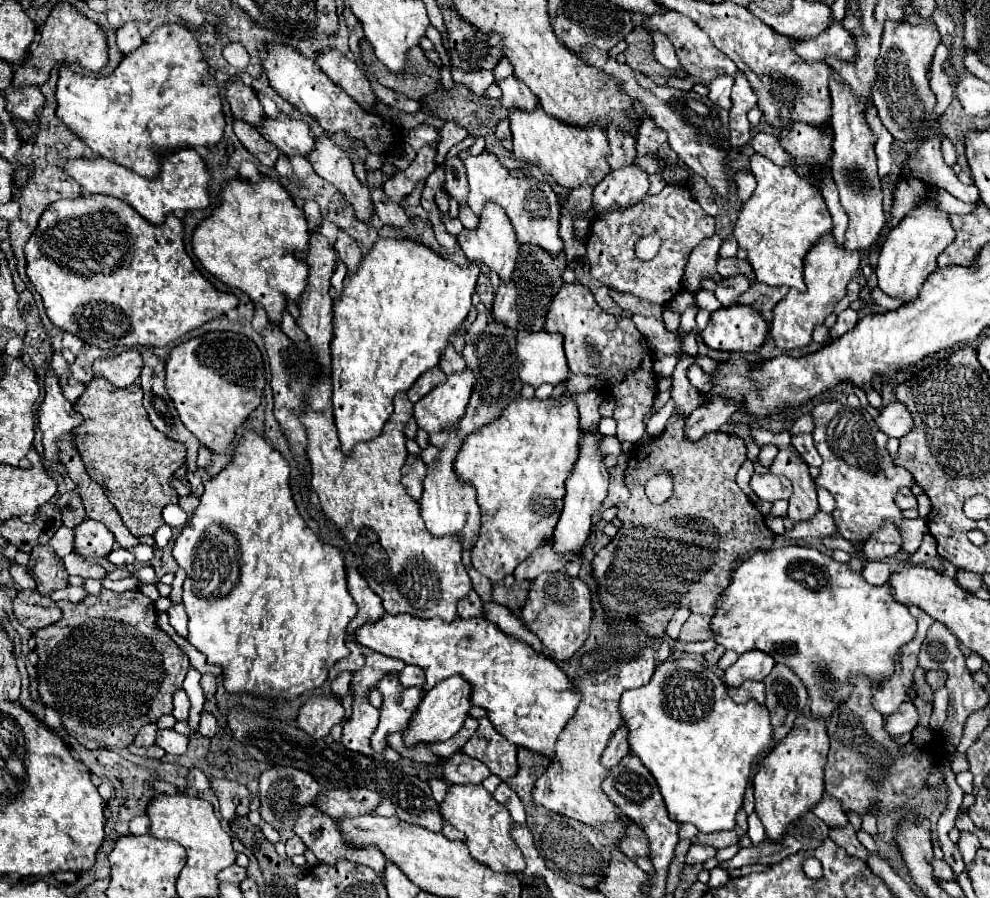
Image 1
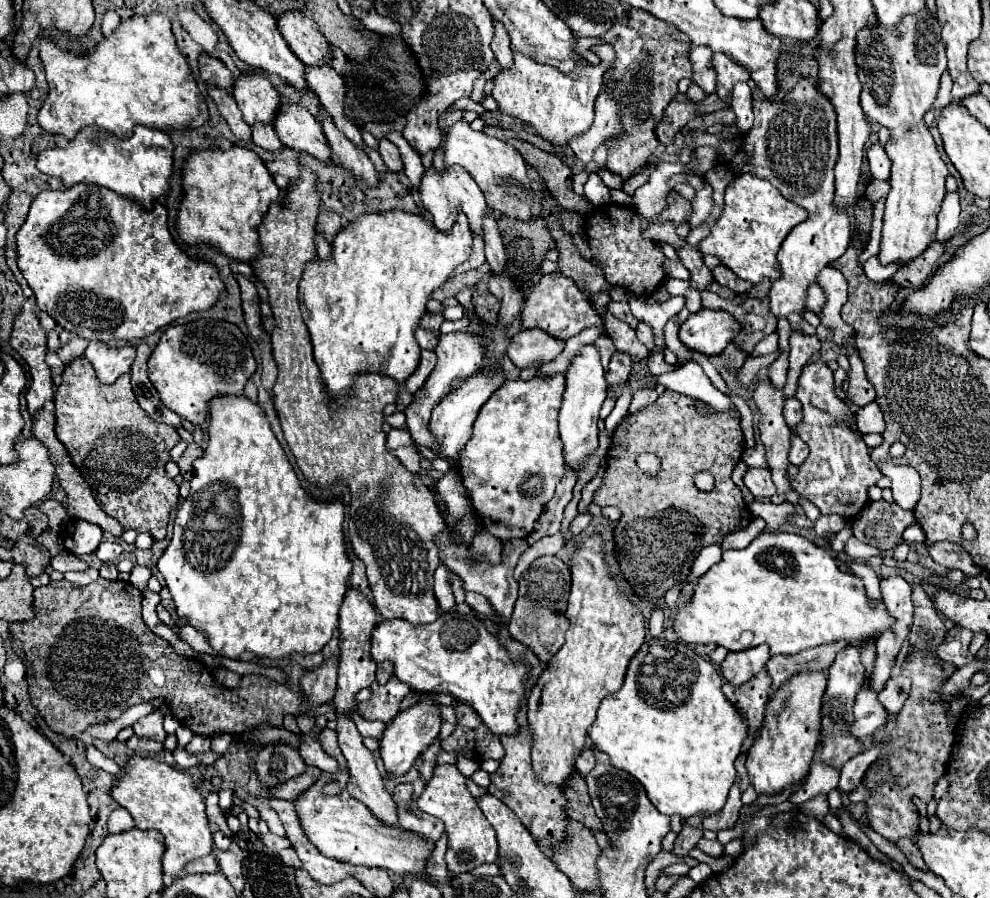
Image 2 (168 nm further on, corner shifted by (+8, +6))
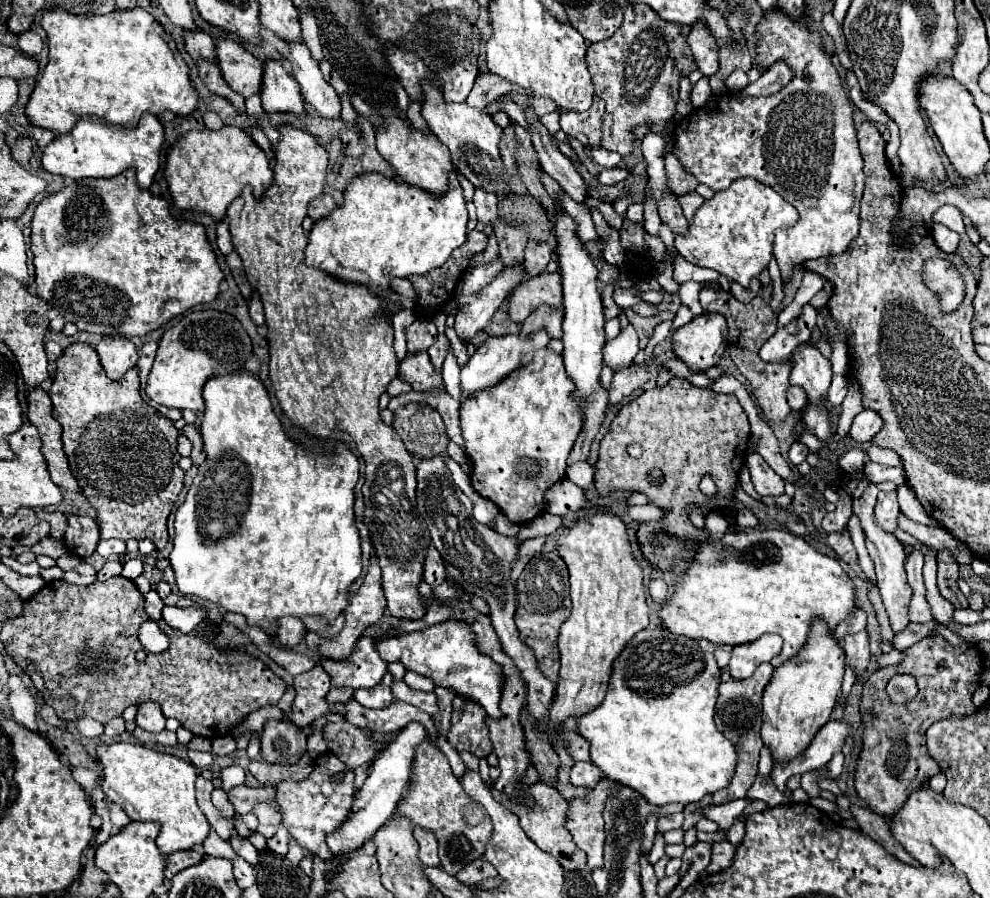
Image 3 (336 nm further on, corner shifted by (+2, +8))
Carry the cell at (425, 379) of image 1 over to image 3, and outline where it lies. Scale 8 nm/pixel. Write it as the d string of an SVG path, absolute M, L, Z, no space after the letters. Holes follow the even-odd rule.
M438 335L438 341L428 349L428 355L436 369L442 369L446 353L448 353L448 339L446 339L446 335Z

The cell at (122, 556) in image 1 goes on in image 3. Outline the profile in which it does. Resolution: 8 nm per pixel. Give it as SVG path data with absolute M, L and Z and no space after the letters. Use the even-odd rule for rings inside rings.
M100 539L96 553L104 559L118 559L122 553L126 553L126 545L122 539Z

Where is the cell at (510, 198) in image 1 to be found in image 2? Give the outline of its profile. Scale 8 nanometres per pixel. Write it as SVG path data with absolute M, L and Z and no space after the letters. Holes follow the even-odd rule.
M460 119L454 127L448 129L444 165L446 165L446 169L454 167L454 165L464 167L472 175L472 179L480 185L480 189L488 201L488 207L496 215L516 217L522 221L530 221L534 217L532 215L534 191L532 191L530 179L526 175L528 165L524 163L522 155L508 143L488 137L482 131L474 131L474 129L470 129L470 125L464 119Z

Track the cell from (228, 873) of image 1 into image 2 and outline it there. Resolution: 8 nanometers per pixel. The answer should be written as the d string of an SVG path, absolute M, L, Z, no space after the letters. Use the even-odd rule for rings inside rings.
M208 855L200 861L192 861L186 865L186 873L218 873L220 865L214 855Z

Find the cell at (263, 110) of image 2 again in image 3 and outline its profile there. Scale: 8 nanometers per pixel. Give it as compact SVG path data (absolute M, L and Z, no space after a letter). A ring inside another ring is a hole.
M226 35L216 39L216 59L226 83L248 97L260 93L262 85L262 61L258 61L246 47Z

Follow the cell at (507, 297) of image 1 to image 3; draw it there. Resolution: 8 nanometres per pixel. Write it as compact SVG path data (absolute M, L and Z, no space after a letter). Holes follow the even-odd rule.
M476 187L472 201L476 205L476 215L480 223L490 225L494 223L494 219L498 219L498 209L496 209L498 197L494 193L488 193L488 191L482 191L482 187Z

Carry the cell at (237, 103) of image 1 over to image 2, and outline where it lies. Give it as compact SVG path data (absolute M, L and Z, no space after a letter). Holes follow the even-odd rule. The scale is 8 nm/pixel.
M208 55L200 57L200 77L210 87L220 87L220 89L224 89L228 93L232 93L234 81L236 81L236 77L232 75L232 71L220 59L208 57Z

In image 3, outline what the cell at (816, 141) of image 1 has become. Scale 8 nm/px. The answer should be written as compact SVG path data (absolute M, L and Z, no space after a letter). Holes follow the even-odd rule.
M770 11L770 15L762 15L760 23L756 25L754 65L770 69L776 61L788 63L794 71L794 77L786 87L766 97L738 97L730 95L728 89L712 95L706 105L694 109L682 119L682 123L676 125L672 153L678 157L686 173L694 175L698 183L708 185L712 191L726 189L738 177L754 177L760 183L770 185L776 193L780 193L790 205L798 209L798 221L792 227L778 229L774 239L774 255L778 259L782 277L788 279L792 277L794 267L802 267L806 259L838 255L846 251L852 239L858 237L858 213L864 193L864 171L852 121L854 105L842 87L842 79L836 67L824 51L820 33L812 29L808 13L802 15L802 19L786 19L786 15L778 15L776 11Z

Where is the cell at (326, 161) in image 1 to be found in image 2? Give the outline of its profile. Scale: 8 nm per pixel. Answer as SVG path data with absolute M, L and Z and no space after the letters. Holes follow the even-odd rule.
M284 101L274 121L274 129L286 147L304 151L326 165L332 161L332 151L320 123L304 107Z

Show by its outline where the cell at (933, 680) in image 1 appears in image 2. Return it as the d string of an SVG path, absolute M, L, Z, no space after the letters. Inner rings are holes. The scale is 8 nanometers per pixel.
M908 655L904 661L904 675L912 679L912 691L904 703L898 717L890 715L886 727L874 733L874 741L880 743L888 739L888 745L882 751L882 757L888 759L878 771L866 775L864 785L874 789L868 803L868 823L884 839L896 843L900 837L914 839L918 835L918 807L914 799L924 803L932 801L934 781L946 773L948 753L954 745L954 729L946 721L948 701L940 701L936 689L942 679L950 677L956 671L952 663L938 659L936 655Z

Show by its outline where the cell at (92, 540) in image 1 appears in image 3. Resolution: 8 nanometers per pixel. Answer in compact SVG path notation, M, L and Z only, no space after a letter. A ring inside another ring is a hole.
M68 515L68 529L62 537L62 541L66 543L68 551L88 559L98 545L100 539L100 529L98 523L88 517L88 515Z

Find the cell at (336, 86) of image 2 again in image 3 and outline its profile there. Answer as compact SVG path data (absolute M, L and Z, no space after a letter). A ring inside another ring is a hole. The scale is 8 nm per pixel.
M300 11L300 21L302 21L302 39L304 39L304 43L310 47L312 57L314 57L316 61L320 61L324 55L322 55L322 47L320 47L320 35L318 35L316 19L312 19L310 13Z

